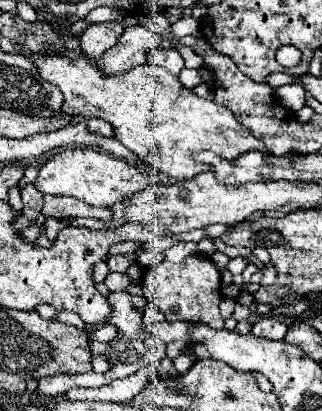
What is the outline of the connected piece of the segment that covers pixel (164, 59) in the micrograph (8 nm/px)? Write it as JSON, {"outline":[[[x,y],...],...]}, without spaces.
{"outline":[[[159,49],[159,51],[153,51],[153,53],[149,53],[149,61],[165,67],[173,75],[179,75],[181,69],[183,69],[183,59],[181,59],[181,55],[175,49]]]}

